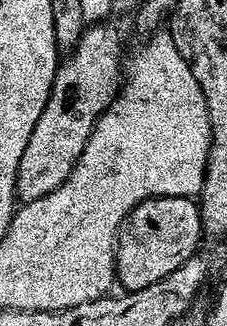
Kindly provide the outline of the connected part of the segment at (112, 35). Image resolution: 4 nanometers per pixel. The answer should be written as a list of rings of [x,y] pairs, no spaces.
[[[89,25],[80,43],[60,63],[46,112],[42,112],[34,136],[30,136],[30,144],[26,144],[26,152],[22,152],[16,181],[16,197],[21,203],[40,200],[66,184],[82,152],[86,152],[86,144],[100,122],[101,114],[120,97],[126,78],[126,58],[124,62],[119,32],[108,25]]]

